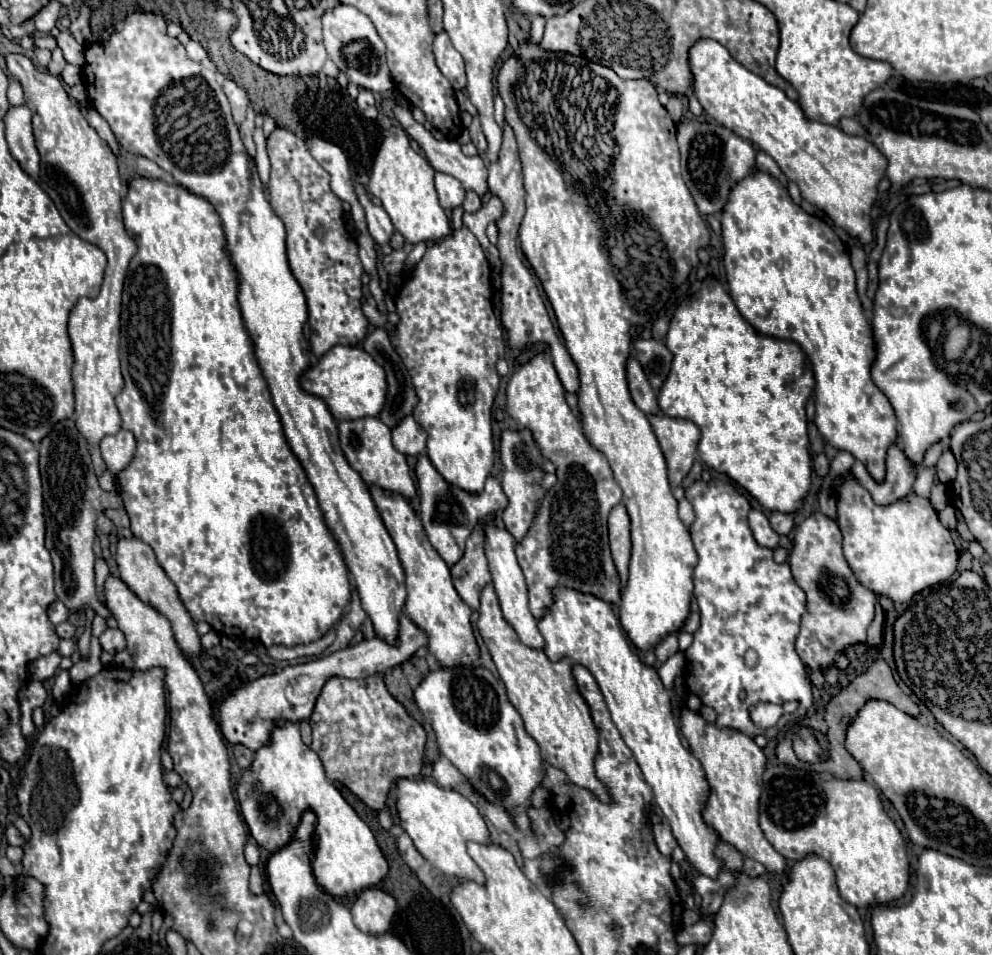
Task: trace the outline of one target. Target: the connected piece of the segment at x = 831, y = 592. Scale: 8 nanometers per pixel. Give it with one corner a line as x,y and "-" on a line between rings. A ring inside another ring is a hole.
815,512
809,516
795,532
793,540
793,562
805,562
803,568
791,568
793,580
807,594
807,610
801,620
801,632
797,638
797,654
811,670
825,672
835,666
845,672
849,666
847,650
859,642
865,642
867,628
875,616
877,596
861,586
849,568
843,548
841,548
841,530
835,518
823,516
-
805,550
821,550
821,552
805,552

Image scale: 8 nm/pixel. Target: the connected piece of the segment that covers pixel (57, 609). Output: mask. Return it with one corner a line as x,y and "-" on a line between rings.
53,602
51,606
49,606
49,620
53,622
53,624
61,624
61,622
65,622
69,618
69,610
65,610
65,606
61,606
61,602

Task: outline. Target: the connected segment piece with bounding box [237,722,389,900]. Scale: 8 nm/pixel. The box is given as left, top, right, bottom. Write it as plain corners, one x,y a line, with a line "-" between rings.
291,722
273,730
271,744
255,752
249,770
241,774
237,788
243,820
255,842
275,852
283,848
295,834
305,810
317,816
313,874
327,894
333,898
355,898
361,890
377,886
389,872
389,864
377,846
371,828
339,794
333,782
325,776
319,756
301,742
299,728

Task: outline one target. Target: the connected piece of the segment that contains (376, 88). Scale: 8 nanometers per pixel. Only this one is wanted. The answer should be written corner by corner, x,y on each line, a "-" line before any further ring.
345,4
325,12
323,36
325,36
325,48
331,60
353,84
377,94
385,94
393,90
393,78
385,62
385,44
379,38
373,22
363,12
359,12
355,6
345,6

